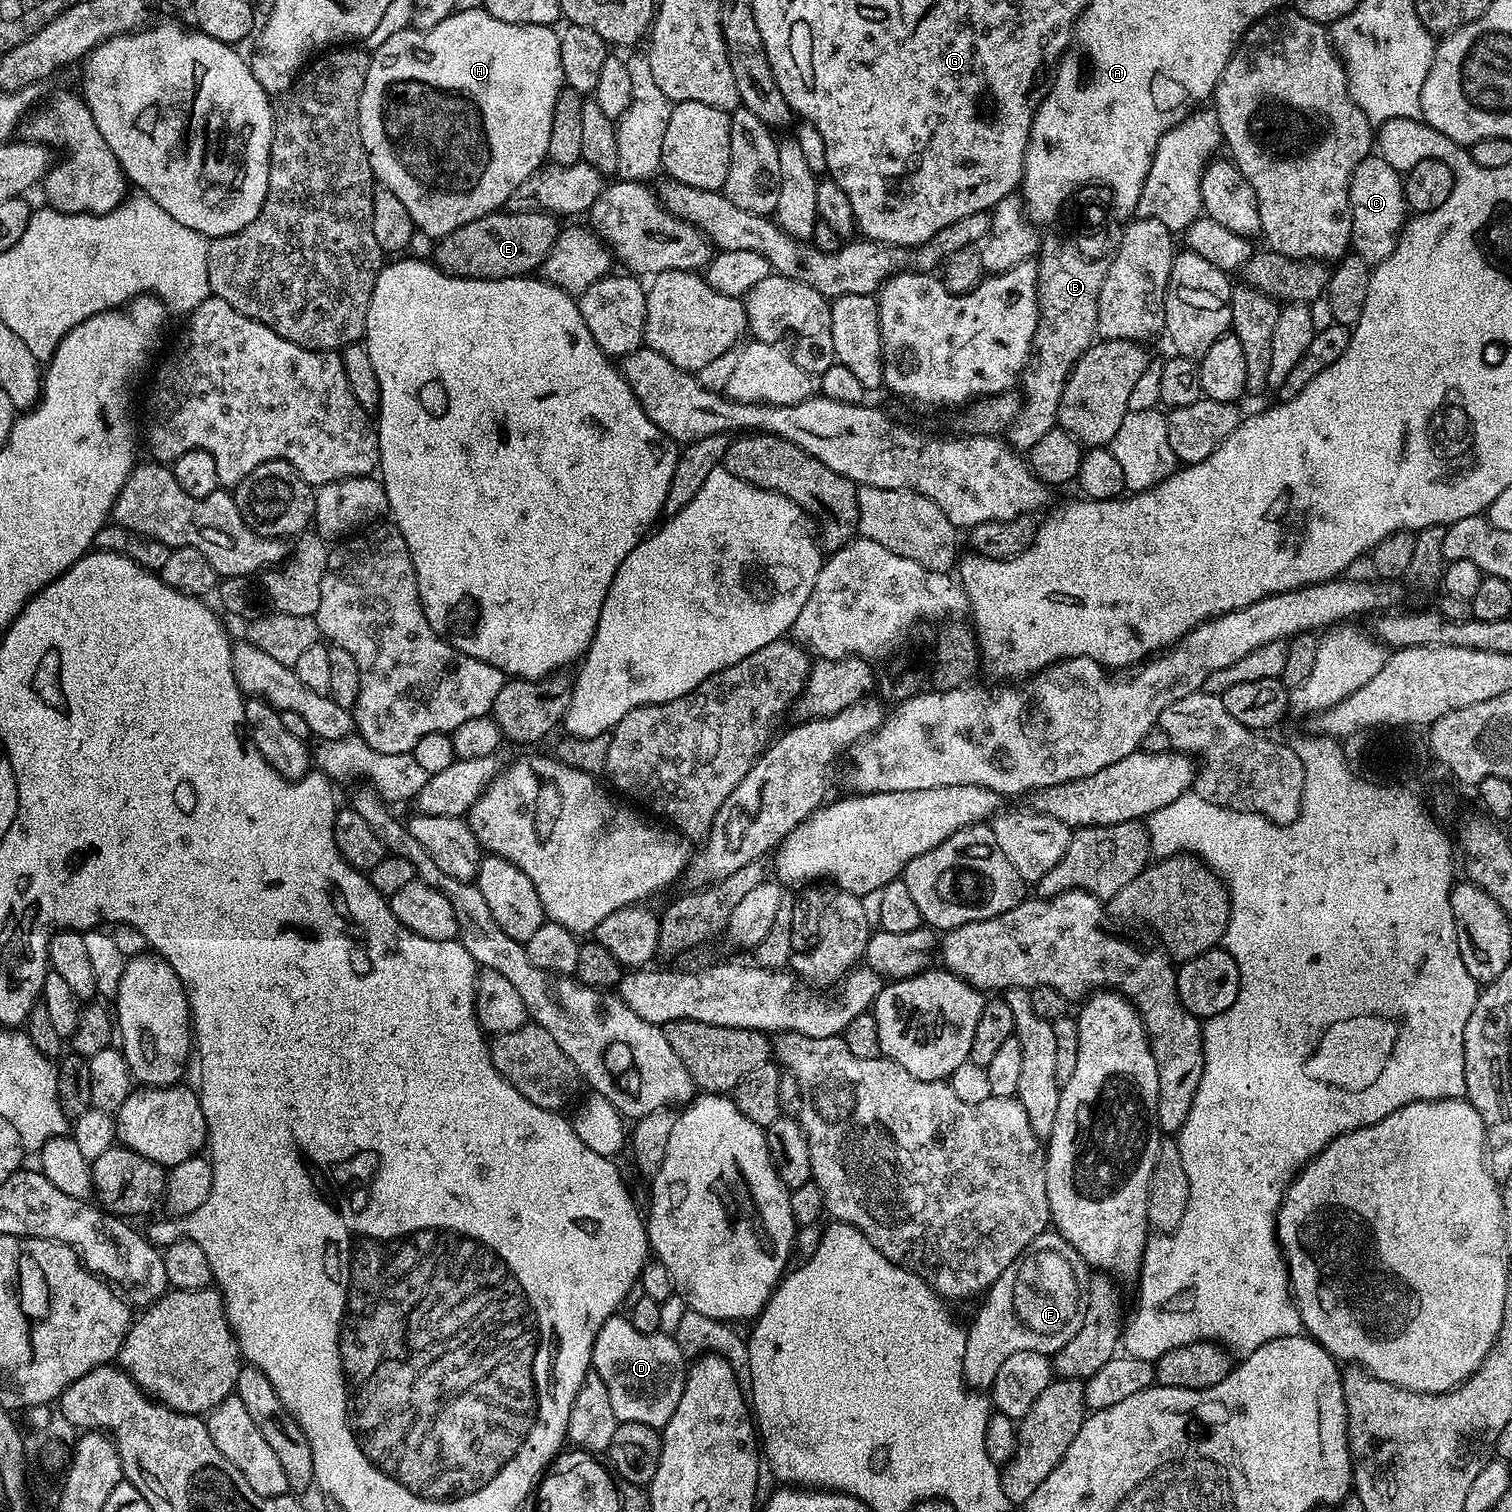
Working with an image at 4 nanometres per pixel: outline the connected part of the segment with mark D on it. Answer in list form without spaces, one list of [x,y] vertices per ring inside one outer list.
[[[613,1314],[600,1327],[592,1346],[591,1371],[605,1384],[612,1416],[620,1422],[642,1422],[662,1430],[682,1398],[686,1357],[671,1335],[663,1331],[642,1334],[623,1315]]]

